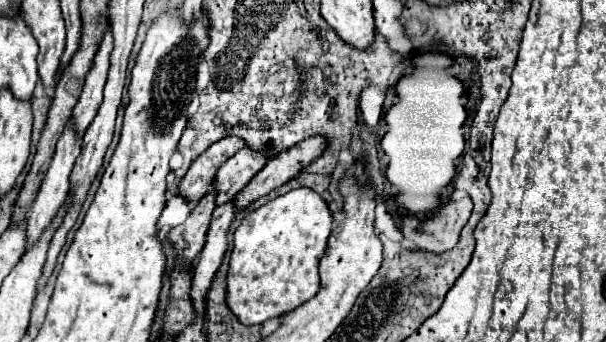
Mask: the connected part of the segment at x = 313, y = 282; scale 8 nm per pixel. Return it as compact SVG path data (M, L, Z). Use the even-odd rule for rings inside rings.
M296 188L284 196L274 198L272 202L266 202L264 206L250 212L242 224L234 232L234 252L230 258L230 272L228 272L228 306L230 310L242 320L242 324L262 324L268 318L286 314L306 300L310 300L318 288L320 288L320 274L318 274L318 262L326 250L328 236L334 228L332 210L328 208L328 202L314 192L312 188Z

